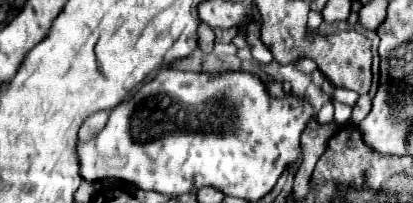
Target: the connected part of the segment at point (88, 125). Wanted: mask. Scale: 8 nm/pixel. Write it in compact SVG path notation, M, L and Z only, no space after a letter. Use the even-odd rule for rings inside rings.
M108 112L92 114L92 116L82 124L82 128L80 128L80 132L78 132L78 138L80 138L82 142L88 142L88 140L96 138L96 136L100 134L100 130L106 126L106 122L108 122Z

